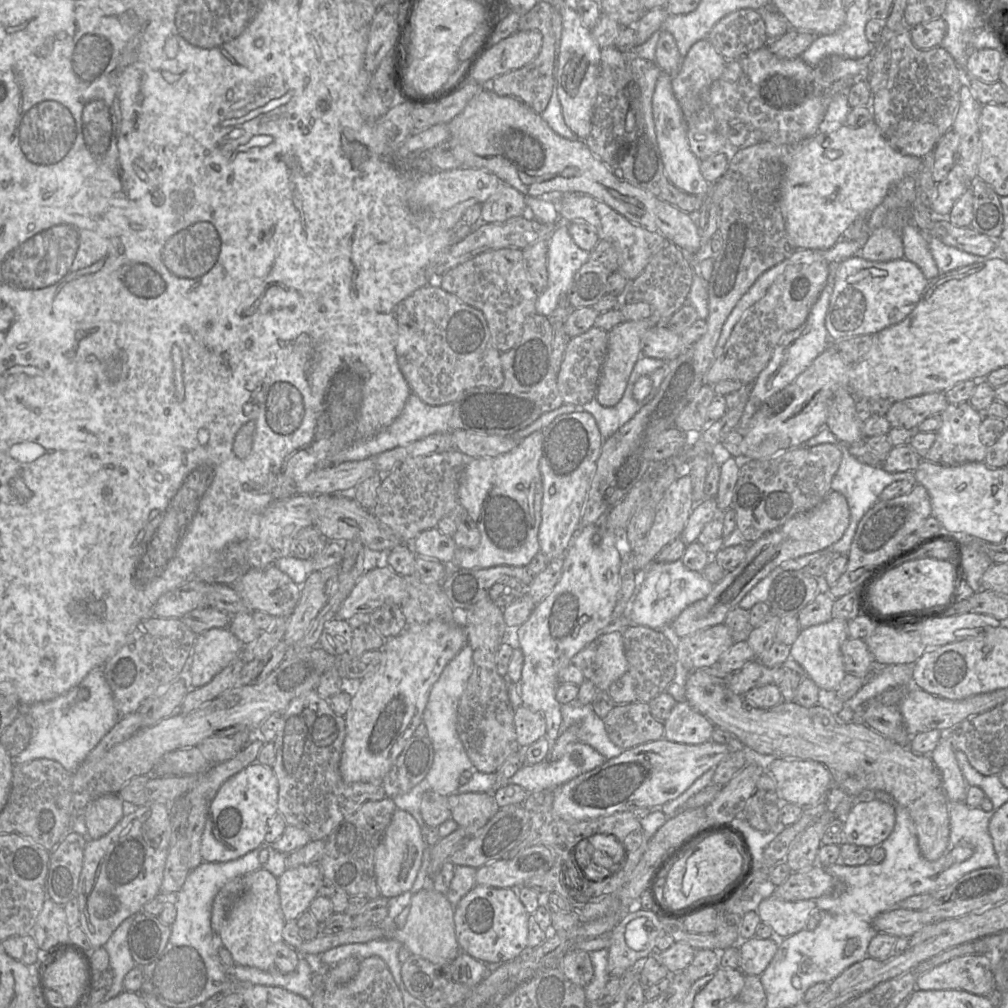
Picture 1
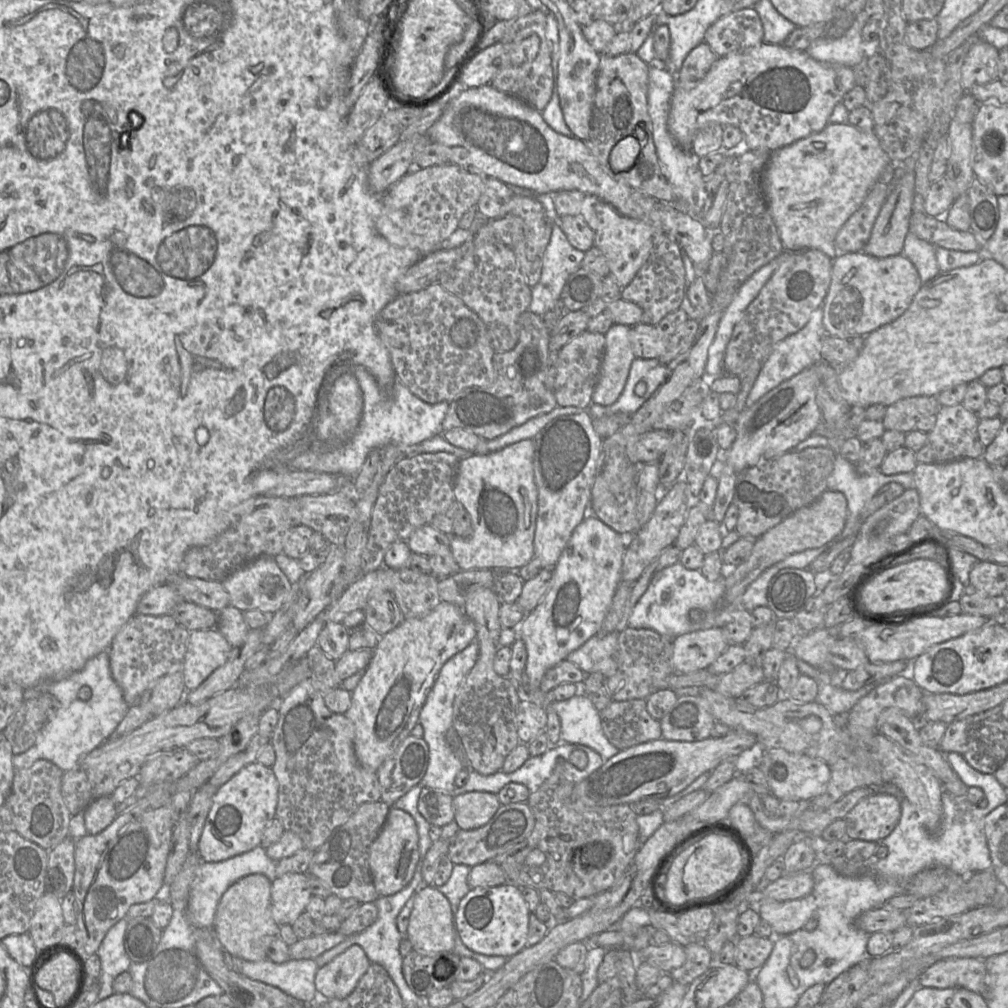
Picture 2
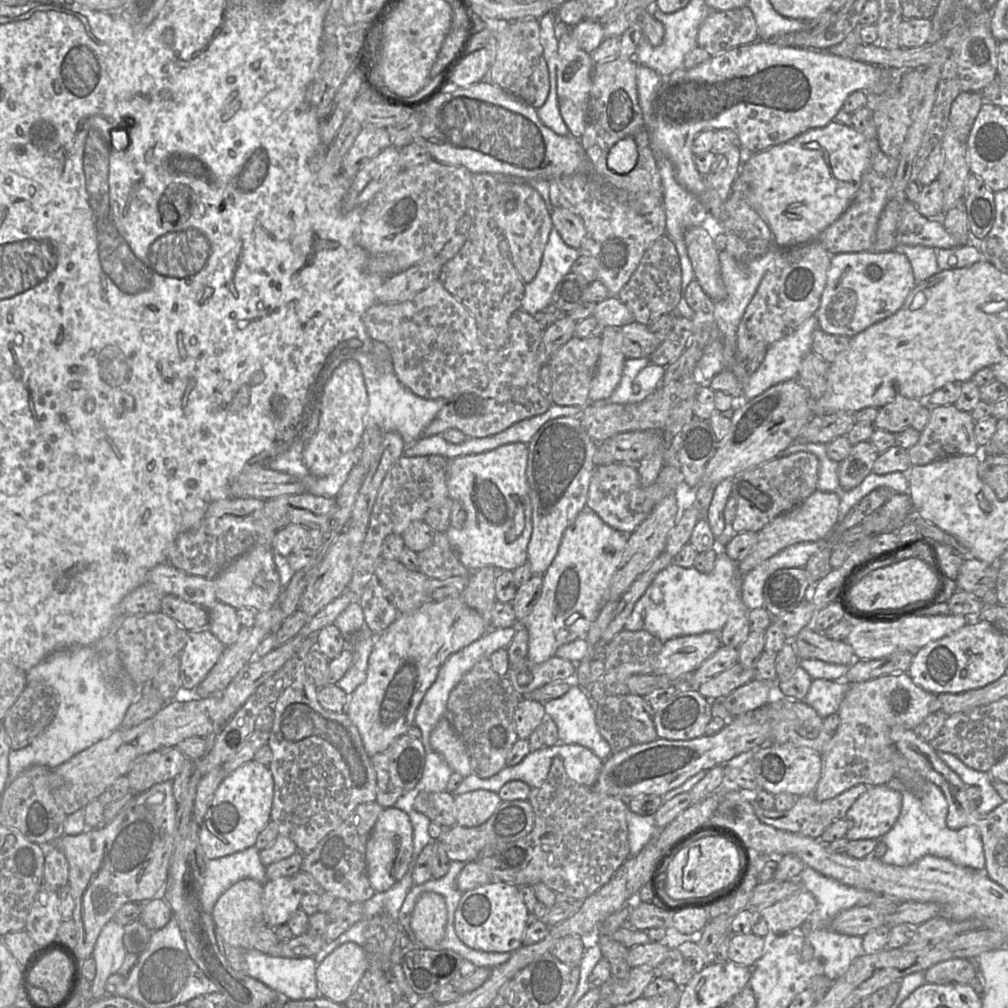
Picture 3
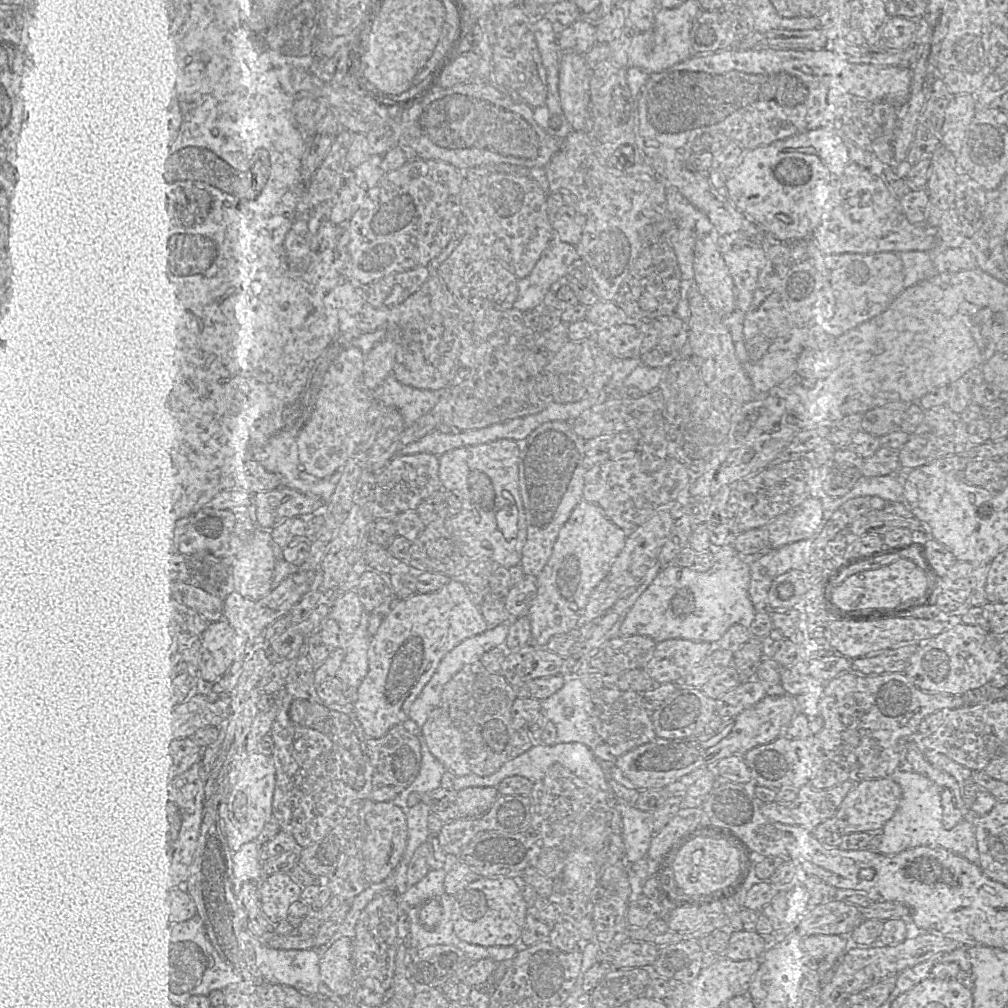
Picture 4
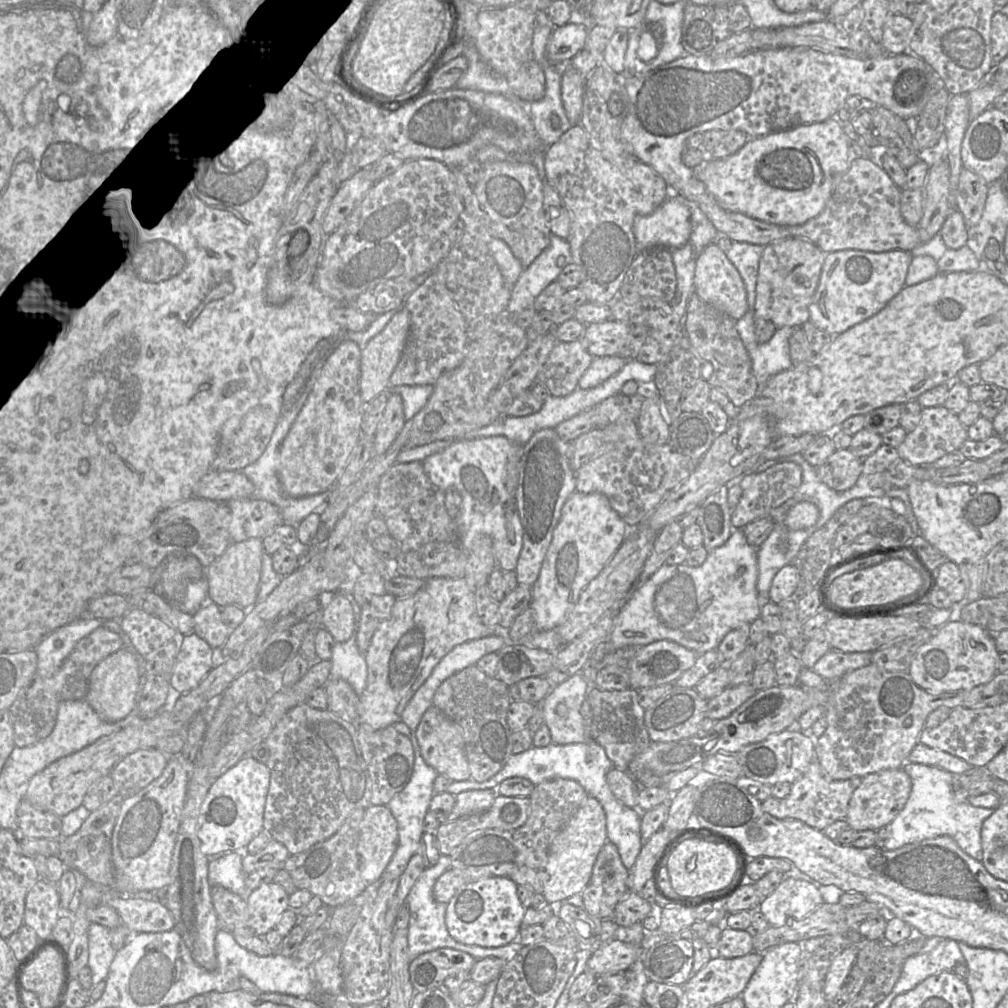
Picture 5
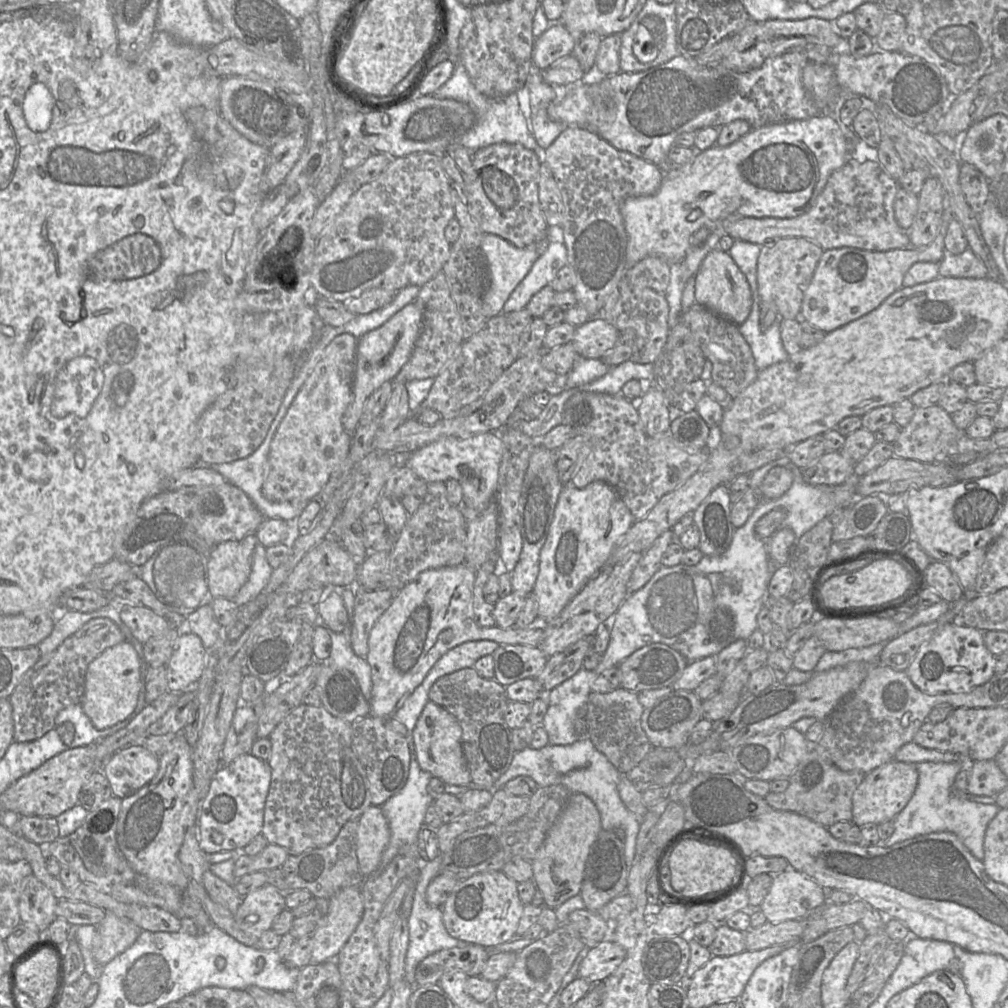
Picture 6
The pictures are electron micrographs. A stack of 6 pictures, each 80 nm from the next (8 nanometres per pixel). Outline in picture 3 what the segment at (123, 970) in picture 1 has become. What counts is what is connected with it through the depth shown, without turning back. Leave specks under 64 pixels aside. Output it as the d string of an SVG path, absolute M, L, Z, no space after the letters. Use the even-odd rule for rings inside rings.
M114 920L109 921L101 930L95 944L92 957L96 963L96 976L91 982L95 1000L103 998L107 993L107 979L122 966L127 951L123 942L124 926Z

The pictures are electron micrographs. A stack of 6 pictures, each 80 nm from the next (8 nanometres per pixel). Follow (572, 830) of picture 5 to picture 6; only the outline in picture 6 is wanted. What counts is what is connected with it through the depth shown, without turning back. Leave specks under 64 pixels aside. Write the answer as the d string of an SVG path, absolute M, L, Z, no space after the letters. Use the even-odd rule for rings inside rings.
M572 793L531 861L533 880L542 892L546 906L556 909L580 894L586 864L601 831L601 816L595 803L585 794Z

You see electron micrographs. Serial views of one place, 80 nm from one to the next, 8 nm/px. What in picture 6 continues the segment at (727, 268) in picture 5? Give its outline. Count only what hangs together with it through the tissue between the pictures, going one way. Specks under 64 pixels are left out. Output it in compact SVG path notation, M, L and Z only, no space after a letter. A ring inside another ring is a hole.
M714 249L703 259L695 275L695 302L738 326L749 316L753 303L749 284L727 252Z

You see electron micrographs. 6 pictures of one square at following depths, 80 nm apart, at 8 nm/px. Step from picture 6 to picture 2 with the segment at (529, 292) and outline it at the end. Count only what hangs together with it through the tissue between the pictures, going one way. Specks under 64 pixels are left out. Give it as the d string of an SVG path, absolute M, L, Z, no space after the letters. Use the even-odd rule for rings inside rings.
M553 224L539 282L531 287L529 310L542 315L552 310L569 276L581 267L585 252L574 248L559 224Z

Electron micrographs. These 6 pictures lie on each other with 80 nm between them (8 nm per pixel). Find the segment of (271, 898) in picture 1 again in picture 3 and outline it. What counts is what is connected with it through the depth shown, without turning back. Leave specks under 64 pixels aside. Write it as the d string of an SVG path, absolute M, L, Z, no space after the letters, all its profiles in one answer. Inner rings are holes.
M243 879L219 897L211 914L225 943L248 949L251 929L267 925L262 904L263 886L253 879Z

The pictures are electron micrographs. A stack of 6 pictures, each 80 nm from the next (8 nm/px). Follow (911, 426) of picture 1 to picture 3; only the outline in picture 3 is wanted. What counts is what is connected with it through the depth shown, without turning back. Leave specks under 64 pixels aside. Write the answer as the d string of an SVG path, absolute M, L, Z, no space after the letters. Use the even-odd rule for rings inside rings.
M897 397L879 408L873 425L875 429L898 433L911 426L915 414L923 405L926 405L925 400Z

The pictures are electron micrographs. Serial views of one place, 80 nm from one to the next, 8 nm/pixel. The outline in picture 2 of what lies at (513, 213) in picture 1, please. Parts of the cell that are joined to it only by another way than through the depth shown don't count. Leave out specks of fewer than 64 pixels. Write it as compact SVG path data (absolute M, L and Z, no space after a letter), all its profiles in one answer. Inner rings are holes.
M483 176L483 192L477 202L477 211L488 219L504 217L509 214L509 202L514 195L506 183Z

